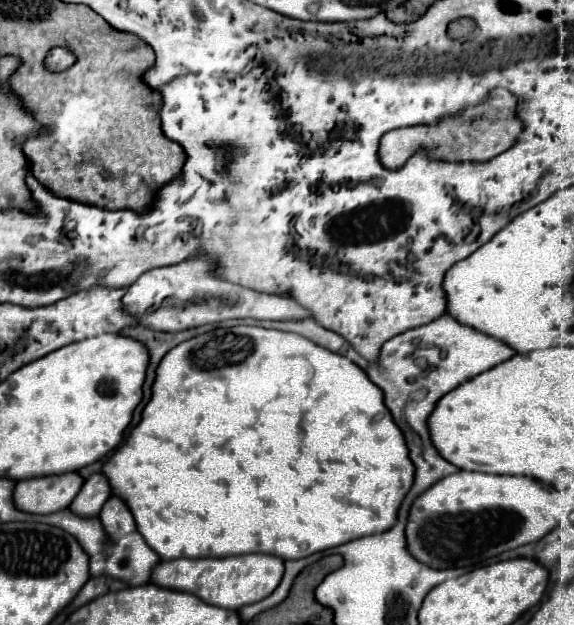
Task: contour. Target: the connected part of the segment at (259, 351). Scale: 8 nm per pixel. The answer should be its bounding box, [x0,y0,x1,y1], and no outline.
[102,327,414,561]

